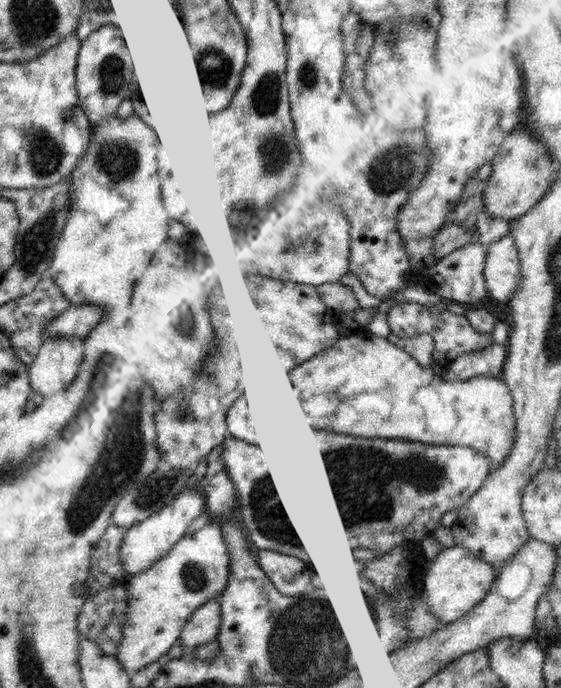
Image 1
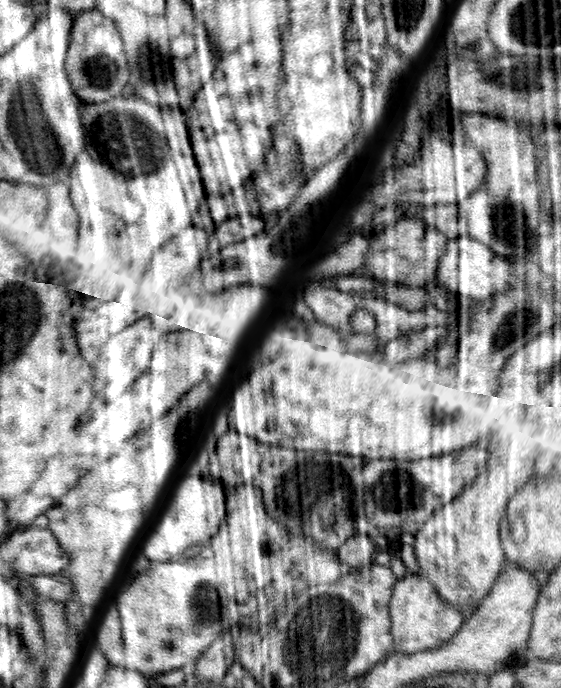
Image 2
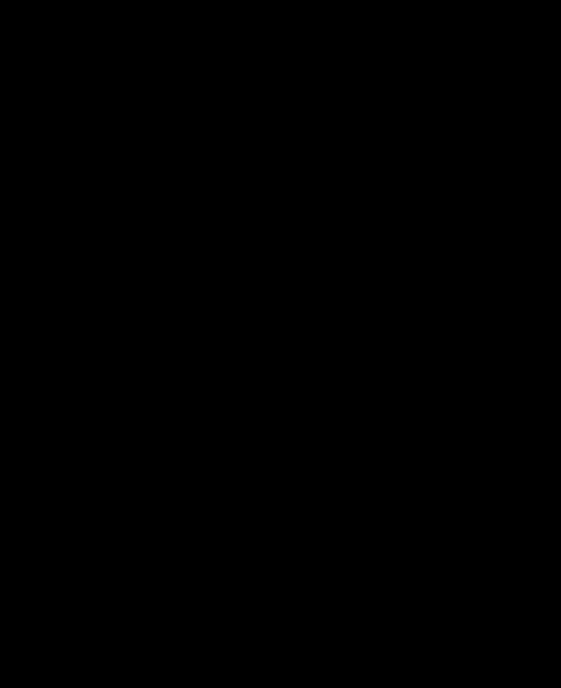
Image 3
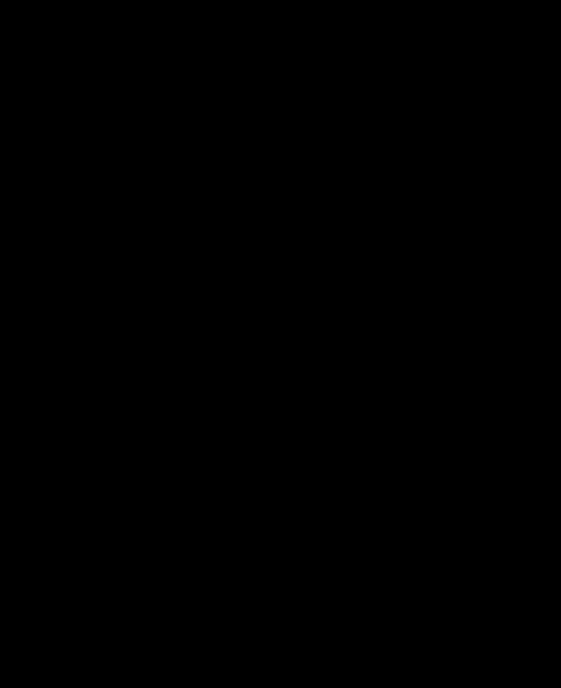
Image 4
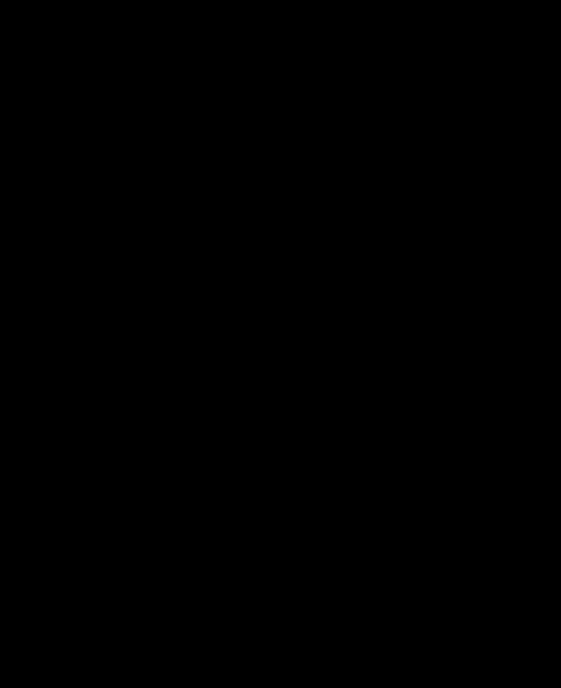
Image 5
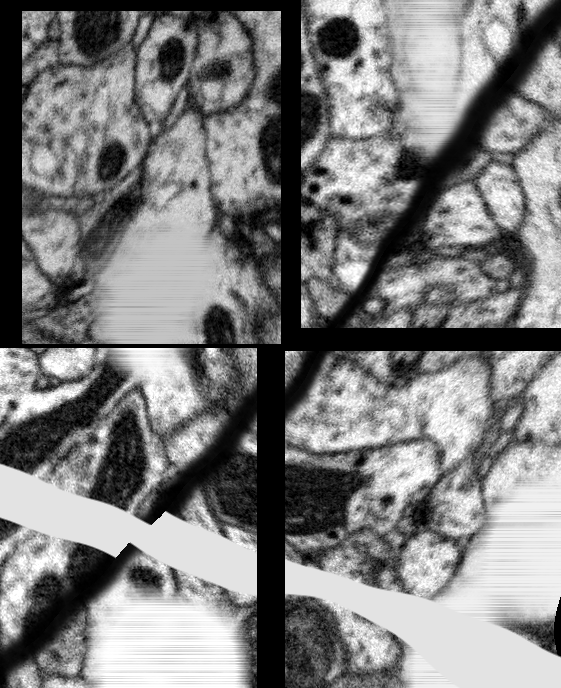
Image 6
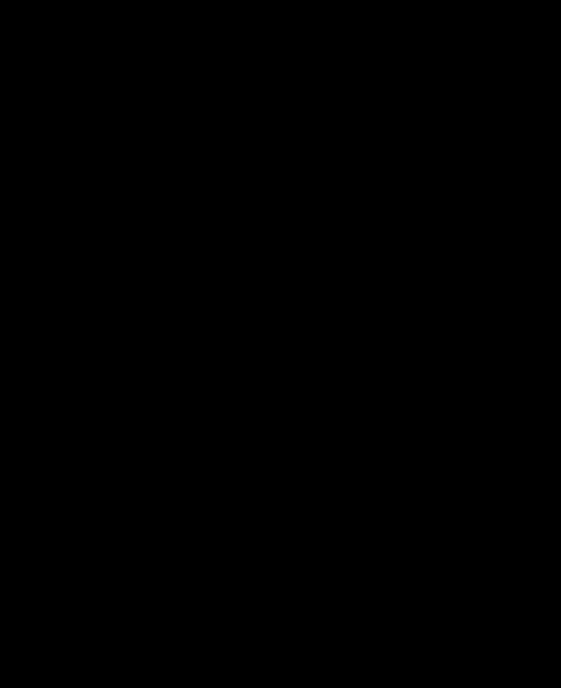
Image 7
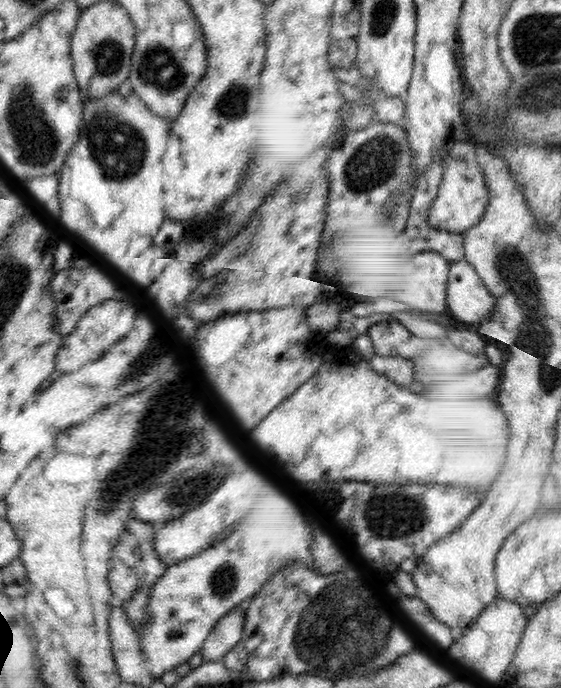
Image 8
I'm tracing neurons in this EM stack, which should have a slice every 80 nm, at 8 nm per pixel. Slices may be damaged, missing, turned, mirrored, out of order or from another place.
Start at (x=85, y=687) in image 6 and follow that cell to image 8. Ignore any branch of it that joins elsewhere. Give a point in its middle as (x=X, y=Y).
(x=126, y=649)

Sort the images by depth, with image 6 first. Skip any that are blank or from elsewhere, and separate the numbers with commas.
6, 1, 8, 2

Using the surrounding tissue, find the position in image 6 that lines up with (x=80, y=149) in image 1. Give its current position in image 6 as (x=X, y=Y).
(x=140, y=142)

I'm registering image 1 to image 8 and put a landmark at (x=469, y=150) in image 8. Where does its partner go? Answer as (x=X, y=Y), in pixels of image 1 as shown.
(x=524, y=136)

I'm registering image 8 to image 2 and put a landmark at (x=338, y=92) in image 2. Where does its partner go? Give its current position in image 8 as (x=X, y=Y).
(x=310, y=97)

